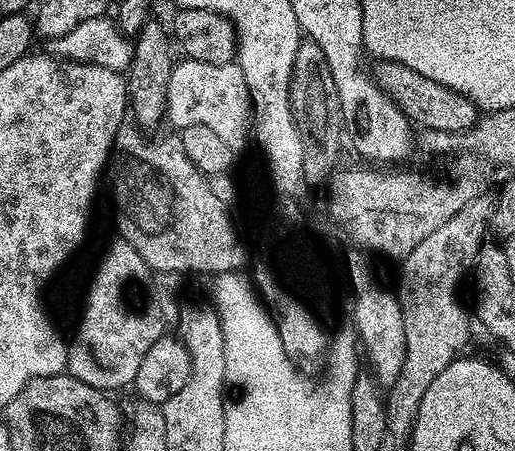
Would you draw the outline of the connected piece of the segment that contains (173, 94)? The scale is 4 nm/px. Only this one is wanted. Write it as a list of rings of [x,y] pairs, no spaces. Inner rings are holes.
[[[188,57],[182,58],[182,60],[182,63],[181,60],[174,62],[173,72],[167,85],[165,113],[168,122],[173,122],[177,129],[184,129],[193,125],[205,125],[213,129],[219,137],[228,141],[235,141],[244,133],[245,127],[247,131],[251,123],[251,107],[247,102],[245,89],[245,71],[242,68],[237,68],[238,64],[236,62],[211,65]]]

